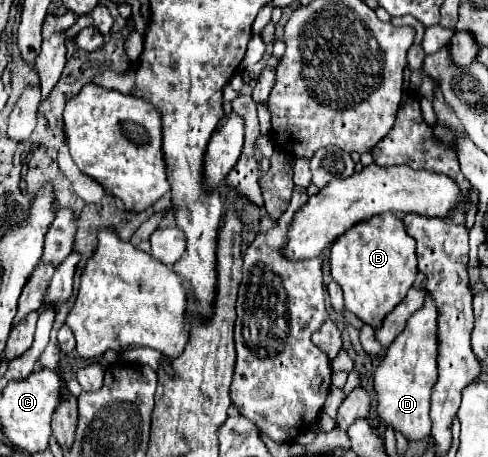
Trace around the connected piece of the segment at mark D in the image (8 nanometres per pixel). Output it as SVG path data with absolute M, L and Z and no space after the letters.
M430 293L424 305L408 319L406 329L388 347L380 367L374 373L378 393L378 417L400 431L406 439L418 441L430 435L430 393L438 379L438 307Z

